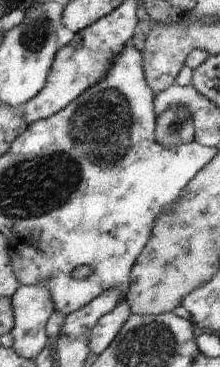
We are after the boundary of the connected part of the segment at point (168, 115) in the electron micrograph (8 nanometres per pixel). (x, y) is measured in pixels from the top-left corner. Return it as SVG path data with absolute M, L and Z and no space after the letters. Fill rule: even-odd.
M167 107L155 117L156 142L164 148L174 149L185 146L195 140L194 120L190 110Z

